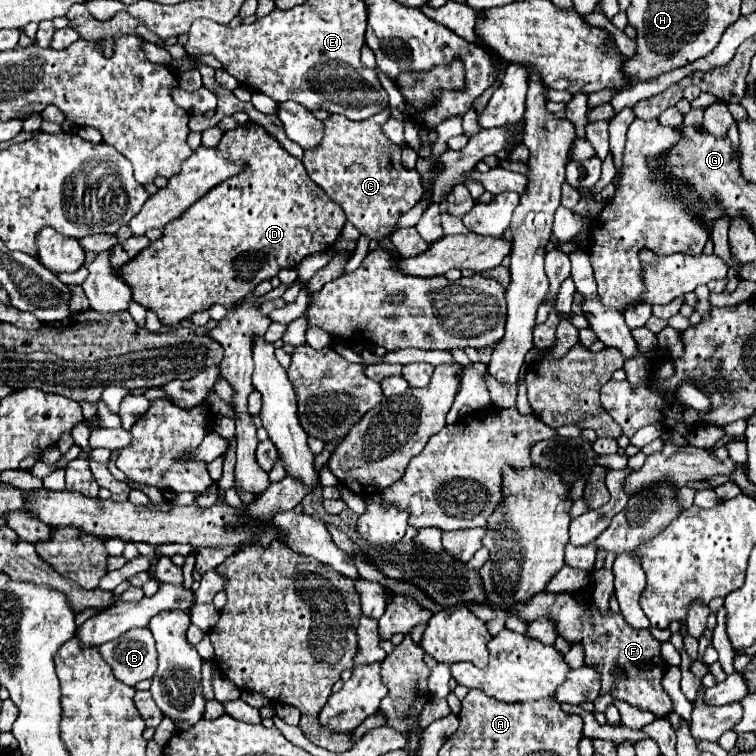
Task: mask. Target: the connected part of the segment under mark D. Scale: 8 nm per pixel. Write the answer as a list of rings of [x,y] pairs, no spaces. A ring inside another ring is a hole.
[[[254,124],[252,128],[228,130],[216,150],[220,150],[220,154],[244,158],[244,162],[248,162],[246,170],[212,188],[180,218],[172,220],[162,230],[160,240],[150,242],[150,246],[136,258],[116,270],[116,274],[130,286],[132,300],[146,310],[152,310],[164,326],[176,326],[194,312],[208,310],[214,304],[226,308],[238,304],[262,280],[274,278],[282,268],[296,268],[306,256],[334,246],[346,222],[344,212],[310,180],[304,164],[292,158],[262,126]]]

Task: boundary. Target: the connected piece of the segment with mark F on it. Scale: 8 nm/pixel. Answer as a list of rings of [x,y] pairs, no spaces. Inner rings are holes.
[[[546,590],[534,594],[528,602],[514,602],[508,610],[526,622],[534,622],[542,616],[548,616],[554,622],[558,636],[562,636],[570,646],[582,644],[584,666],[592,666],[600,672],[600,696],[610,694],[632,706],[652,712],[656,718],[666,718],[670,712],[674,712],[674,704],[662,688],[666,662],[660,654],[660,642],[648,630],[632,628],[622,618],[622,614],[602,614],[594,602],[580,604],[574,592],[550,594]],[[614,672],[618,672],[618,676],[614,676]]]

